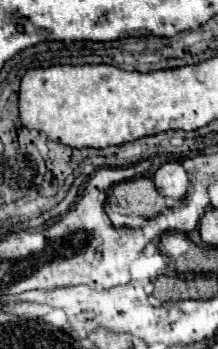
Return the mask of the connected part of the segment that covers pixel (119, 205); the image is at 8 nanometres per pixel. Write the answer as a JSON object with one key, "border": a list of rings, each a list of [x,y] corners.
{"border":[[[136,177],[112,187],[116,209],[124,215],[152,219],[166,209],[166,199],[156,191],[148,177]]]}

